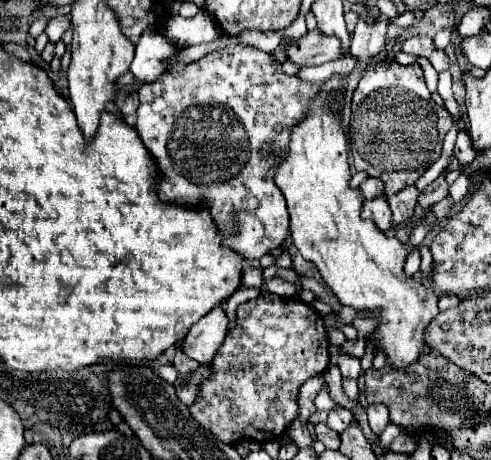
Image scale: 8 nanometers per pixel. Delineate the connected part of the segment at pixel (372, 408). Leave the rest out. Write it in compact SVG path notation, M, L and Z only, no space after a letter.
M369 405L367 417L369 417L369 425L371 425L373 433L383 433L383 429L385 429L387 423L389 423L387 405Z

